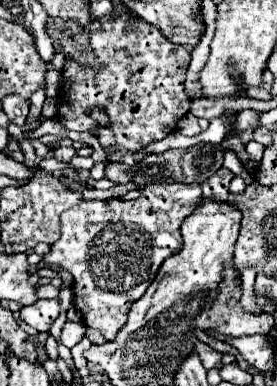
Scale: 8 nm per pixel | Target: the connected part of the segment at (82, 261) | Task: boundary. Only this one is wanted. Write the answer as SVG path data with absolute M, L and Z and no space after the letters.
M160 183L144 187L144 195L136 201L124 199L106 199L106 201L80 201L76 207L62 213L60 239L50 245L50 253L44 255L44 263L56 263L66 267L74 277L74 305L82 315L86 327L98 329L108 341L114 339L118 329L126 323L126 313L134 301L138 301L152 279L156 277L160 265L170 255L178 253L182 247L180 225L186 217L192 215L200 201L198 183Z

